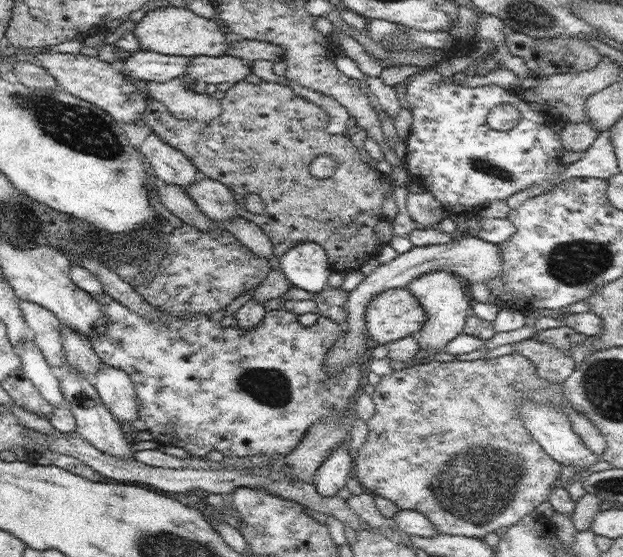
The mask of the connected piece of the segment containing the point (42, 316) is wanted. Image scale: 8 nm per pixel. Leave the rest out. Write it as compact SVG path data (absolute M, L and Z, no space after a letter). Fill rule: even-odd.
M20 300L20 310L34 342L39 346L47 364L61 367L66 353L62 346L59 318L42 305Z

